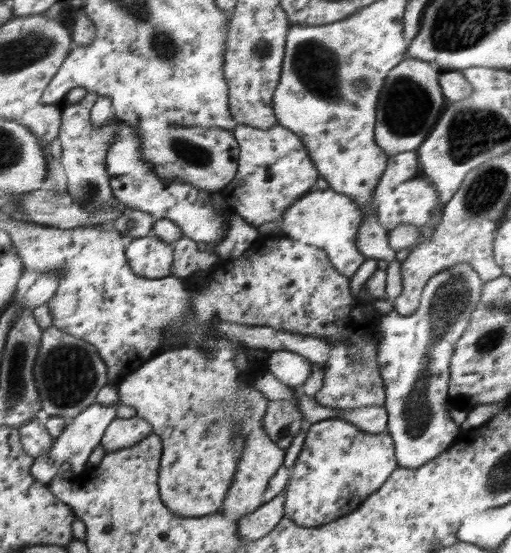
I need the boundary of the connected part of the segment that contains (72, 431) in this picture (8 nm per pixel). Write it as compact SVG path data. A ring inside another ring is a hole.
M94 402L91 406L88 406L86 410L73 418L70 425L62 430L62 433L59 433L53 438L49 450L35 457L34 465L31 467L32 474L35 478L42 483L52 482L60 475L58 468L62 463L66 463L66 461L68 461L76 471L88 465L90 453L101 444L101 439L106 433L107 428L111 426L112 422L115 422L115 418L118 417L117 409L120 405L120 402L117 402L113 406L104 406L98 402Z

